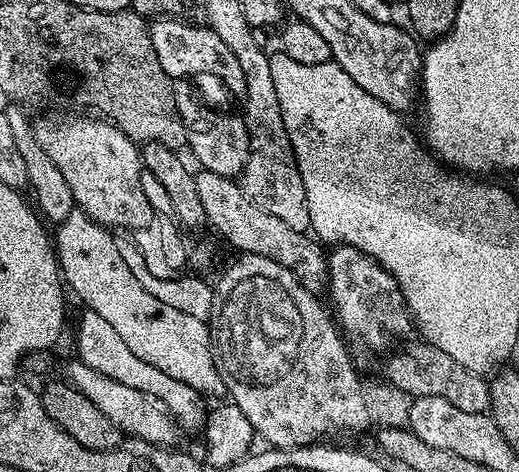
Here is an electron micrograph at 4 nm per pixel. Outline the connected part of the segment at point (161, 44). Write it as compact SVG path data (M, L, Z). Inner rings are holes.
M159 18L150 25L153 50L157 50L157 62L161 62L161 70L165 70L165 74L169 74L172 81L190 77L190 72L204 72L205 75L220 80L235 98L242 98L245 94L245 73L237 62L237 54L233 54L233 50L229 50L229 46L225 46L225 42L217 38L214 27L202 28L201 25L199 22L184 22L174 18Z

